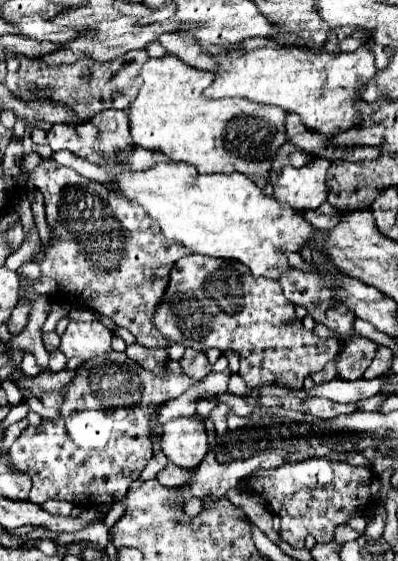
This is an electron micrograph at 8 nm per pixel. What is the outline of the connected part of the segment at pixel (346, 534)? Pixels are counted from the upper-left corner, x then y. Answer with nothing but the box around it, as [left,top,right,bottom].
[334,525,364,543]

